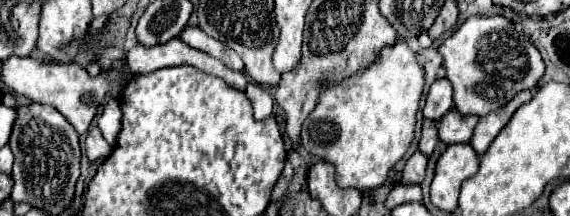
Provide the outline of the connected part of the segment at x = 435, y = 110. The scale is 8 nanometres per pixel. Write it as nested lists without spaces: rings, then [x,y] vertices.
[[[437,79],[425,97],[425,107],[423,107],[423,117],[431,121],[439,121],[451,107],[453,107],[453,89],[447,79]]]

